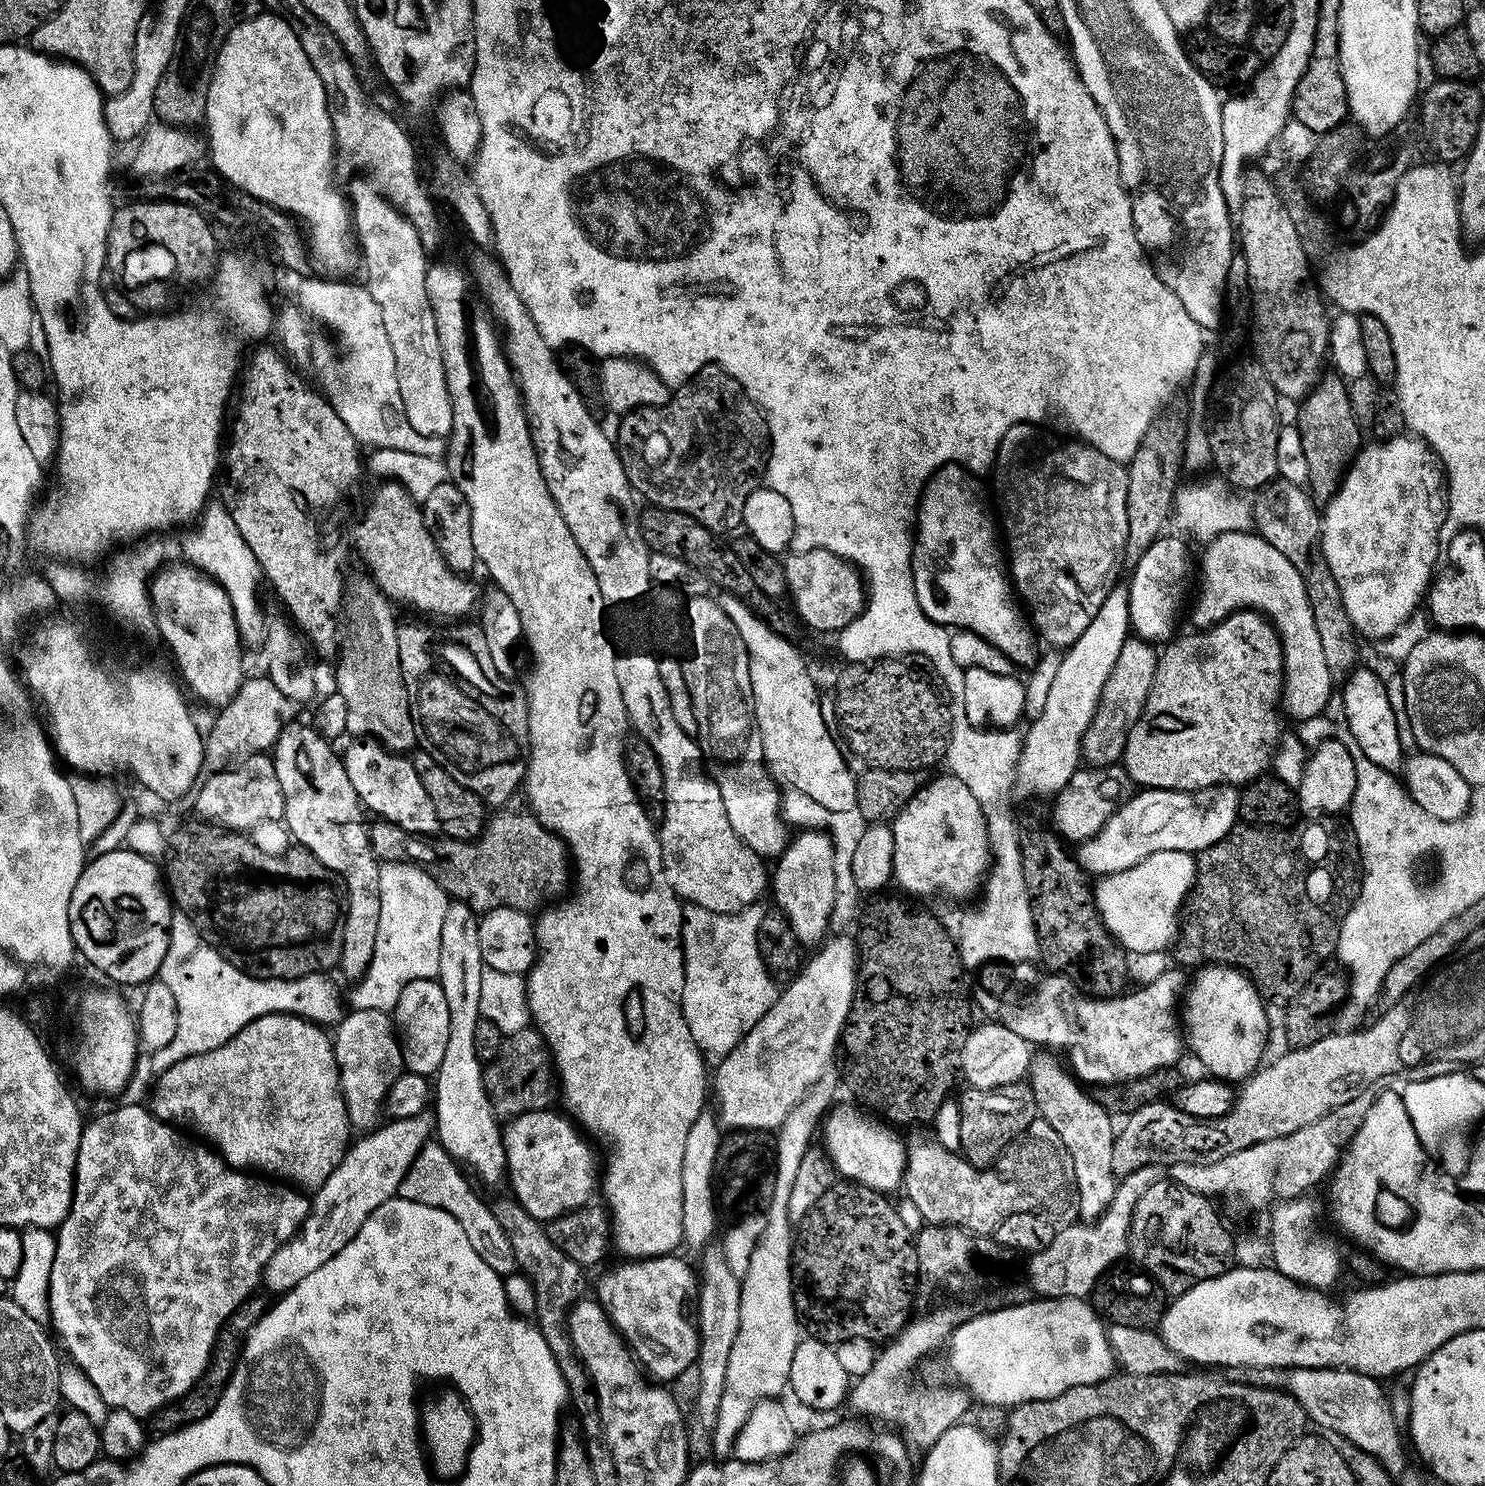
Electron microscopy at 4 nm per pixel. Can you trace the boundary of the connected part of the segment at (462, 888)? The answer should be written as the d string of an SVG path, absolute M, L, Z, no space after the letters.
M513 798L493 812L496 813L493 816L491 813L485 819L484 827L470 840L425 838L417 836L414 832L402 830L389 820L381 819L377 819L376 825L368 828L368 840L372 843L372 853L381 861L404 861L415 864L417 868L423 868L430 875L436 872L433 878L440 876L440 880L448 884L449 897L453 901L464 903L476 914L483 914L495 908L513 908L532 914L543 909L549 902L559 901L565 895L564 887L570 884L570 854L564 841L555 832L542 826L542 822L523 799Z

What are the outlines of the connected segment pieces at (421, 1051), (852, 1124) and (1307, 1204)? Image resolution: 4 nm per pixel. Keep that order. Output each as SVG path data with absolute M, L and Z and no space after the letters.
M415 980L402 990L394 1009L394 1027L400 1041L400 1053L404 1067L414 1074L435 1077L446 1054L446 1041L450 1039L450 1014L453 1005L448 1005L445 985L436 980Z
M833 1107L822 1120L822 1130L824 1126L824 1136L828 1139L826 1155L831 1161L831 1167L843 1179L864 1184L876 1192L892 1194L895 1188L899 1189L904 1178L905 1141L899 1140L887 1123L873 1118L859 1107L835 1108Z
M1304 1194L1297 1199L1281 1199L1271 1209L1273 1212L1270 1260L1276 1271L1289 1276L1291 1280L1310 1288L1328 1290L1339 1278L1340 1268L1342 1272L1342 1252L1340 1256L1335 1242L1320 1233L1320 1228L1316 1225L1320 1208L1310 1197L1311 1195Z

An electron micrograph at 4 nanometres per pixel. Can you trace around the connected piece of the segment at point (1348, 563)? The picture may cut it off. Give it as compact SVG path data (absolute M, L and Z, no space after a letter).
M1399 434L1392 436L1388 440L1365 443L1356 454L1356 459L1352 461L1351 468L1344 473L1344 480L1340 484L1339 490L1334 494L1334 498L1329 500L1322 508L1322 519L1320 522L1320 545L1324 551L1326 562L1330 566L1330 574L1334 574L1334 582L1338 582L1338 590L1342 590L1342 598L1346 606L1346 614L1350 614L1352 627L1356 629L1361 637L1376 636L1383 638L1394 634L1398 626L1406 623L1421 607L1434 575L1434 567L1437 565L1438 557L1442 552L1440 540L1440 527L1446 524L1446 496L1442 491L1442 465L1436 458L1429 444L1421 440L1415 434Z

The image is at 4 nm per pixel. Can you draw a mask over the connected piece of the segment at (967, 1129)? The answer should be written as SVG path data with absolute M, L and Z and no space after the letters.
M1028 1082L1007 1084L1001 1088L965 1087L965 1092L958 1096L960 1113L962 1114L962 1134L959 1151L965 1160L977 1166L995 1165L1015 1136L1025 1132L1032 1121L1037 1119L1036 1099L1032 1093L1032 1085Z

